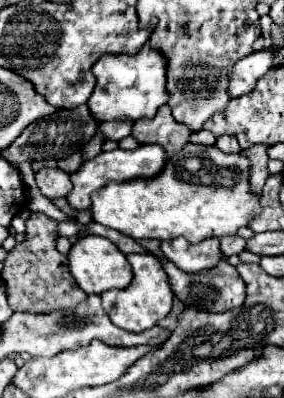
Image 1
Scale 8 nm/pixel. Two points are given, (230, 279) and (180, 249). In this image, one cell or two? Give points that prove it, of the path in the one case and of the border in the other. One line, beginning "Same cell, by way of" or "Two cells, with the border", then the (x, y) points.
Two cells, with the border (166, 259), (171, 260), (183, 271), (201, 273), (207, 271), (207, 269), (212, 269), (213, 265), (216, 265), (224, 258)

